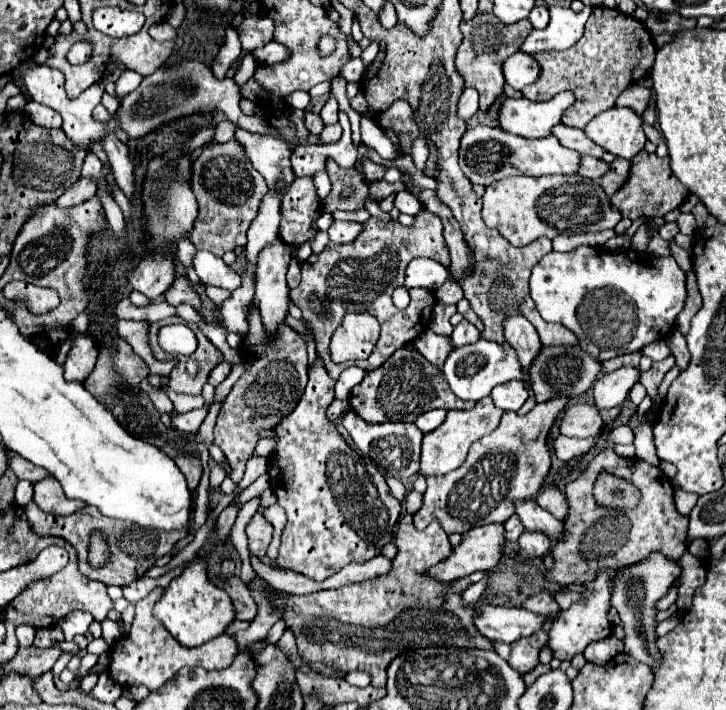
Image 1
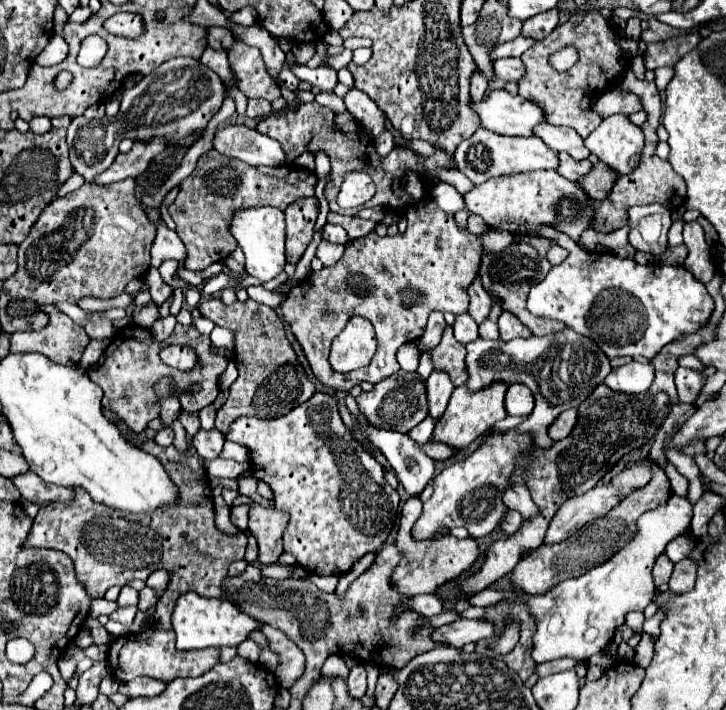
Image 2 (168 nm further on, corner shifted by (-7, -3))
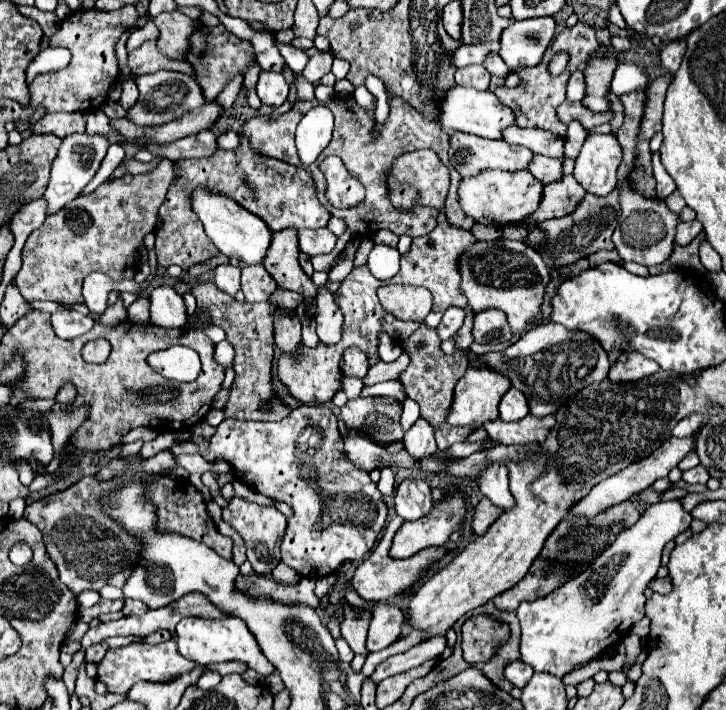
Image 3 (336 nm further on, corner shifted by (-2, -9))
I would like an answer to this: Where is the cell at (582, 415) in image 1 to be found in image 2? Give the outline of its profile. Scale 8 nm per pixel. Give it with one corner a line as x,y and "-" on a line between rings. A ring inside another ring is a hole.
570,408
570,410
564,410
550,426
548,426
548,436
552,440
560,440
560,438
566,438
572,428
576,424
576,408

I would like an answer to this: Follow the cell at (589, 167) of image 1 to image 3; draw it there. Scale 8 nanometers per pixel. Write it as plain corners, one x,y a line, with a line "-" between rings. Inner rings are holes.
535,156
533,164
529,166
529,172
533,172
533,176
537,176
537,180
541,180
543,184
557,182
563,176
561,162
547,158
547,156

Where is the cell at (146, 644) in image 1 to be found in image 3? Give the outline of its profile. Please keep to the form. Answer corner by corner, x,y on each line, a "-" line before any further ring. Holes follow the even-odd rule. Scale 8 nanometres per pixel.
135,642
121,648
109,648
105,658
97,666
97,680
105,682
109,692
125,694
135,682
149,680
149,682
171,682
177,676
191,672
197,664
193,660
187,660
177,652
175,642
161,642
161,644
147,644
147,642

